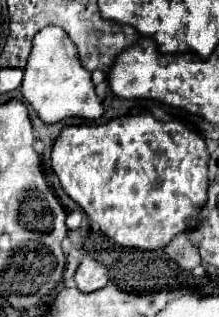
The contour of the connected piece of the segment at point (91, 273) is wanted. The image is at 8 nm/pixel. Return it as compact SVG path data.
M86 256L80 262L74 280L82 292L94 292L94 290L100 290L102 286L108 284L108 270L100 262L96 262L94 258Z

